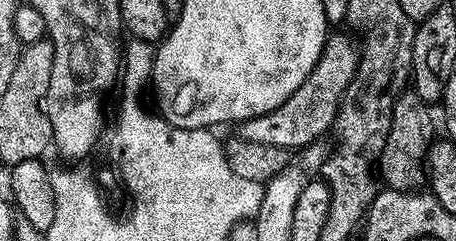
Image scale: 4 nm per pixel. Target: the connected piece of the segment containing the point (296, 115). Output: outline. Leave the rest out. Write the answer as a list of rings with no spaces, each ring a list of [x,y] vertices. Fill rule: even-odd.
[[[330,35],[325,41],[325,49],[321,51],[319,62],[311,70],[311,74],[307,74],[299,90],[295,90],[295,94],[291,94],[291,98],[287,98],[283,106],[262,116],[242,120],[239,136],[248,142],[290,150],[304,150],[310,144],[318,143],[322,139],[321,135],[336,125],[337,114],[341,110],[341,98],[357,73],[361,50],[354,37],[349,36]]]

